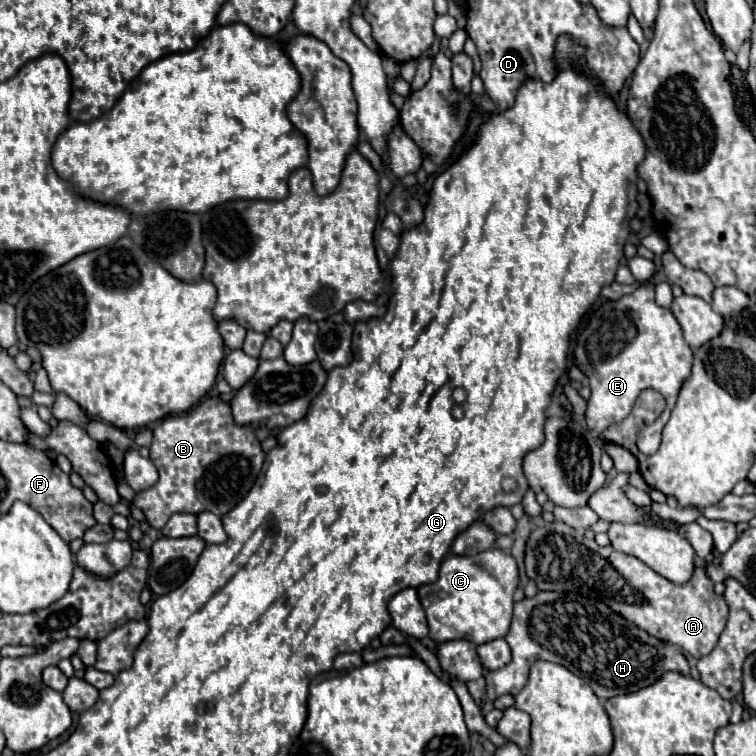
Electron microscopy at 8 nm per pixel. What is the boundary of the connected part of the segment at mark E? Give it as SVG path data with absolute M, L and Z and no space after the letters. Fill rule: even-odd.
M644 284L620 300L602 302L578 336L574 360L590 382L592 396L588 400L586 424L596 438L606 426L622 422L630 414L634 400L642 390L654 388L664 394L666 410L656 418L656 422L640 432L640 452L654 454L676 404L678 390L692 368L692 348L684 342L682 328L674 314L654 302L654 288Z

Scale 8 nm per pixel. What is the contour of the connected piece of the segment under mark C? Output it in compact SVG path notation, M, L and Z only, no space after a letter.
M490 548L474 556L448 554L440 564L438 580L418 588L418 598L430 628L428 636L438 644L448 640L470 640L474 644L484 644L506 636L512 620L512 596L516 588L516 560L500 548Z

